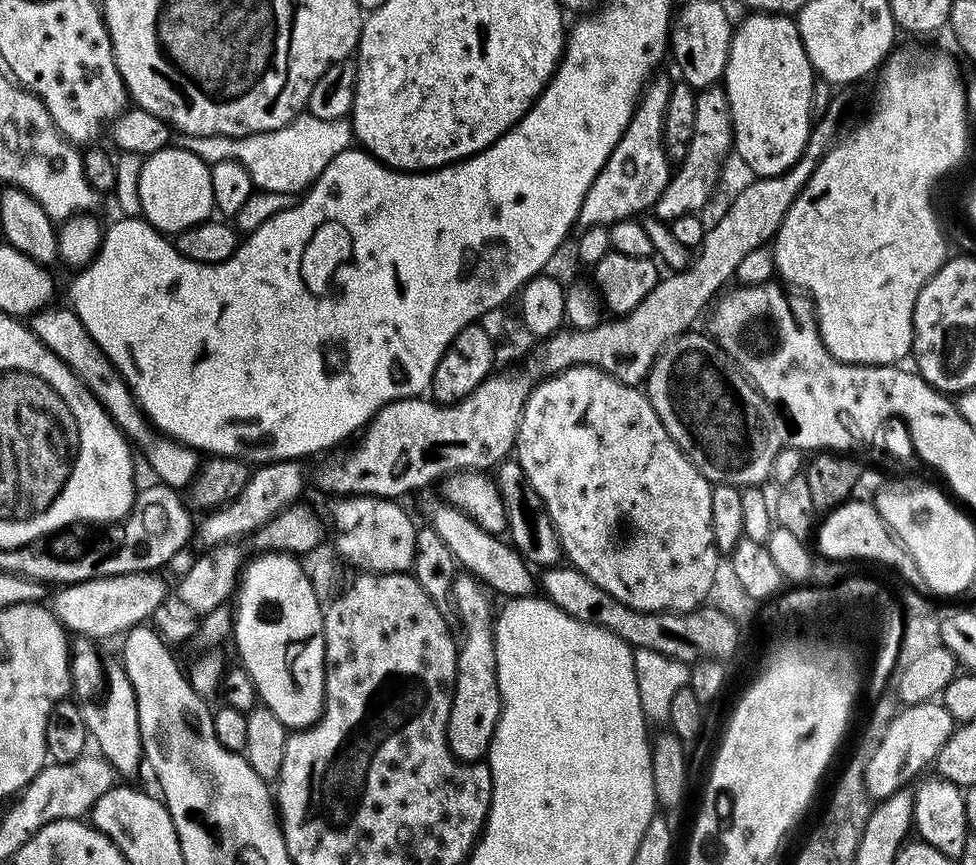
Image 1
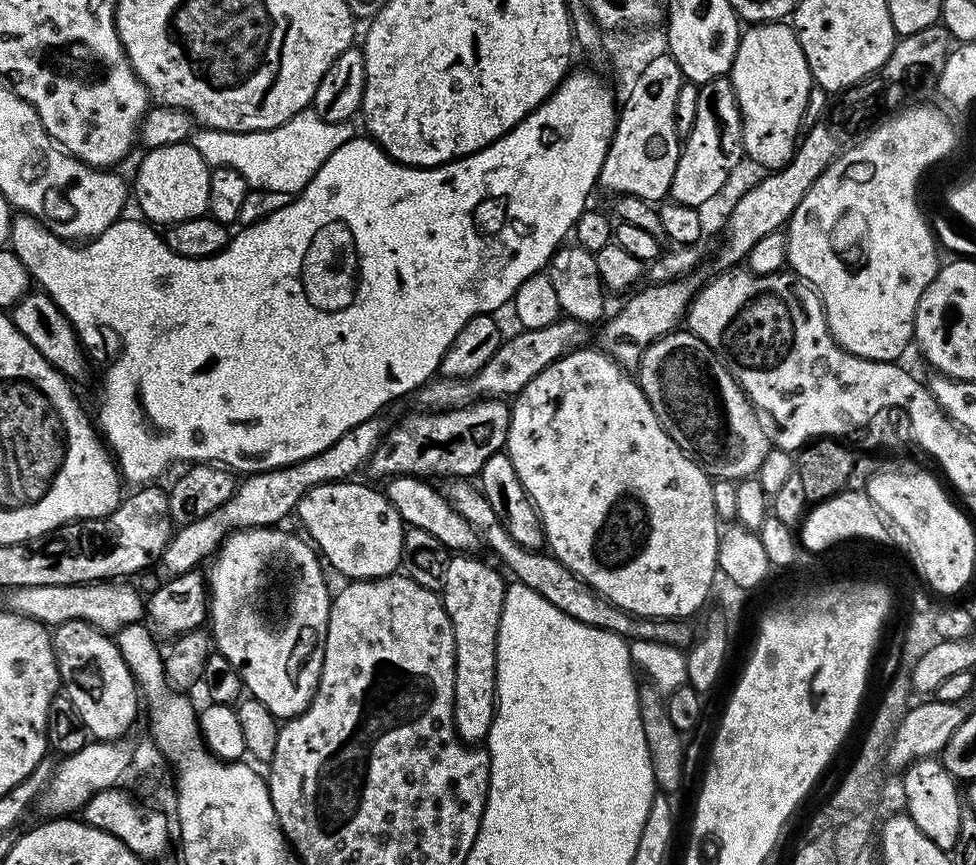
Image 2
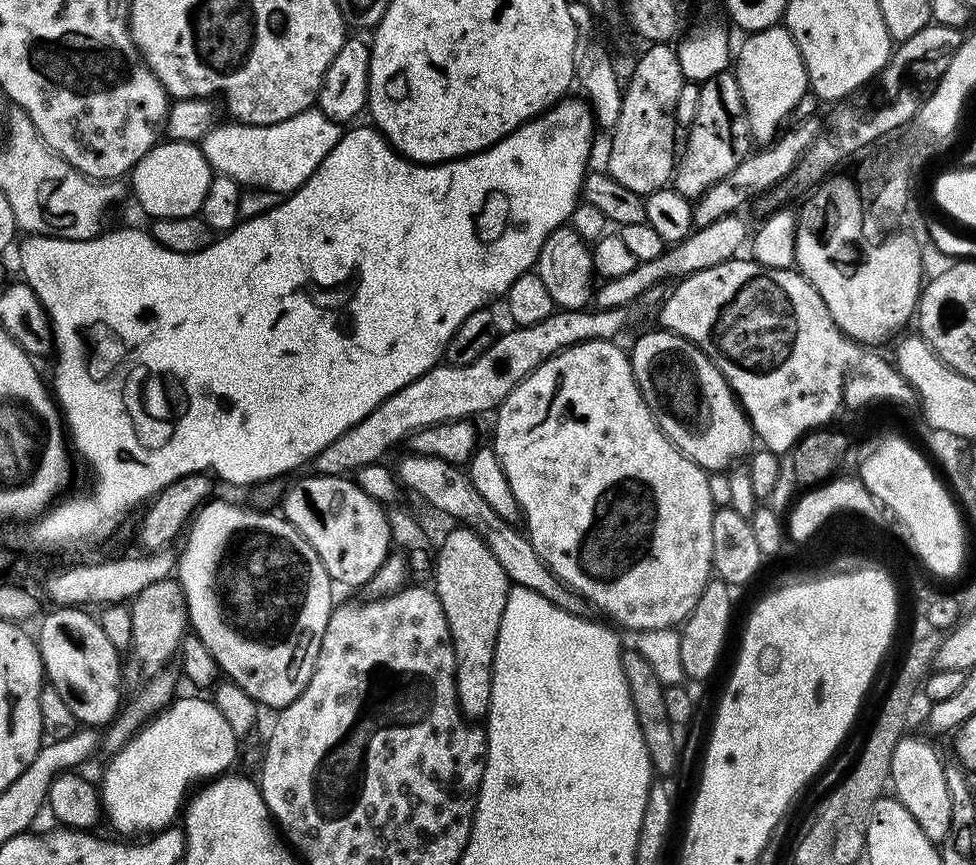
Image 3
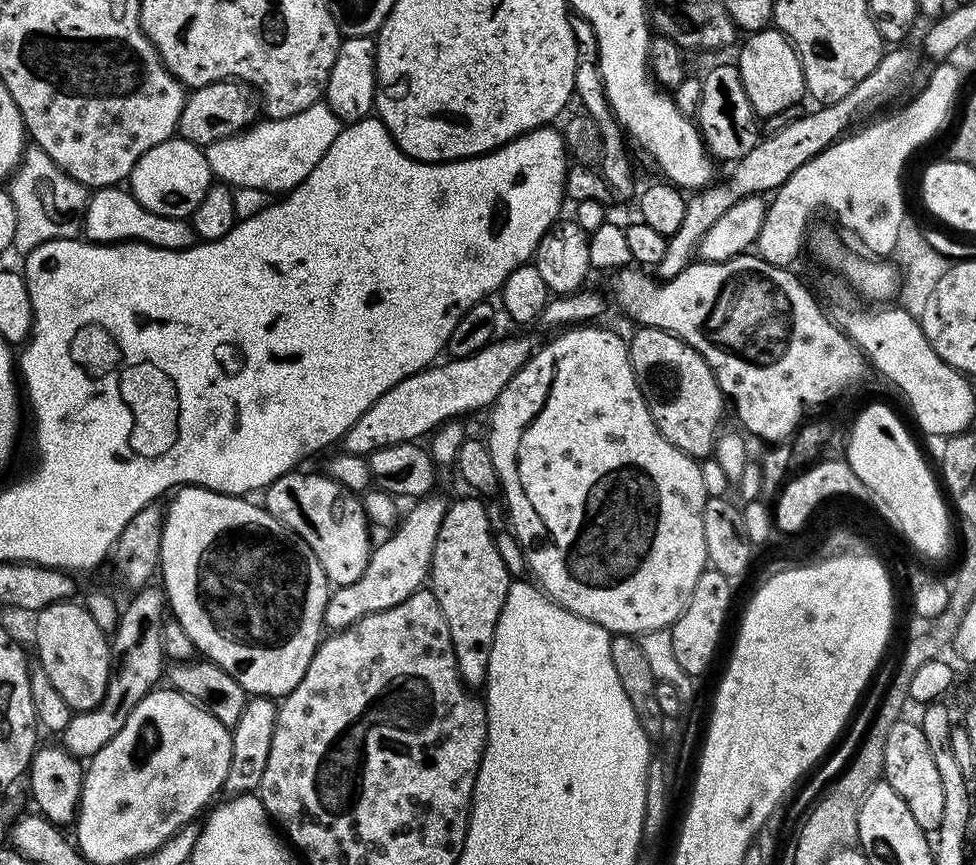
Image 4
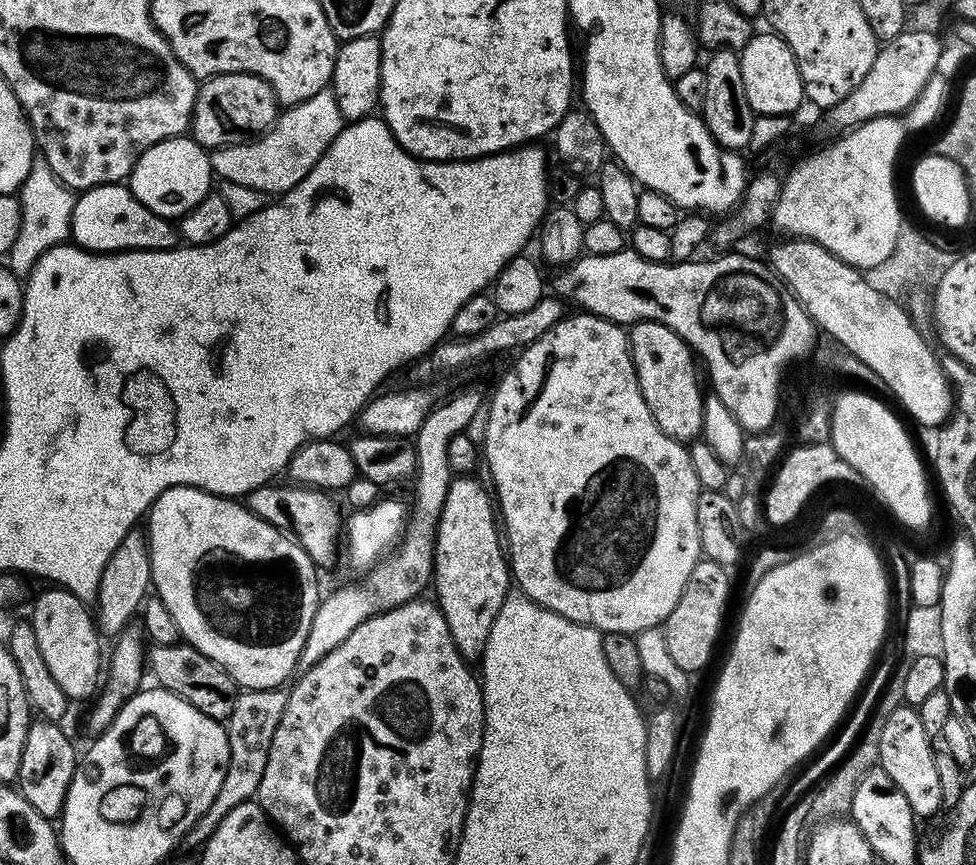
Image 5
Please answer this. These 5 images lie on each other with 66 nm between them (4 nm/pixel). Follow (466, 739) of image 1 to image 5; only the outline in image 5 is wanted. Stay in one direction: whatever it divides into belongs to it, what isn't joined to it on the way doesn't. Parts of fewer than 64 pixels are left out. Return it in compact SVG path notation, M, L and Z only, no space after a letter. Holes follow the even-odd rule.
M472 474L457 475L450 490L446 490L446 502L442 506L442 514L436 527L436 551L432 557L434 588L436 584L435 603L440 605L440 612L446 618L446 626L450 626L450 638L454 638L458 654L462 654L462 658L469 662L483 661L486 642L490 638L490 626L494 626L494 618L498 618L498 610L502 610L502 602L506 602L510 594L510 564L502 547L498 512L489 489L484 489L476 478Z

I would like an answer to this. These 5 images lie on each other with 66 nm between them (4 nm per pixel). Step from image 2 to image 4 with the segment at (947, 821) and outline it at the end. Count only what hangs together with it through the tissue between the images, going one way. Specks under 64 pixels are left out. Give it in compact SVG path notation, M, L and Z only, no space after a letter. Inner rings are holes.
M902 718L890 726L890 734L886 734L886 762L883 779L906 802L906 807L918 822L920 829L926 834L935 833L942 826L942 813L945 796L942 791L942 777L938 774L934 757L930 754L930 745L926 742L926 734L914 719Z

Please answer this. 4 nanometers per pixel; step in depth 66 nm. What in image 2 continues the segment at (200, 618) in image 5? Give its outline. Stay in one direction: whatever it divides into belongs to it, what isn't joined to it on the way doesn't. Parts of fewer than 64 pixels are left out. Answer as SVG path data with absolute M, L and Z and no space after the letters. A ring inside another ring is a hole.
M280 526L271 528L245 528L238 532L233 532L230 536L224 537L224 542L215 549L212 565L206 572L206 588L210 595L206 600L206 612L210 617L211 637L214 641L215 651L221 652L226 658L229 666L235 670L242 678L247 695L253 700L262 702L271 710L273 716L277 718L291 718L300 716L312 701L312 696L316 693L318 678L322 670L322 658L324 657L324 643L326 642L326 626L328 625L328 615L332 605L332 596L328 592L328 584L324 581L325 569L322 567L321 557L317 549L303 535L295 536L292 532L283 532L285 529Z

